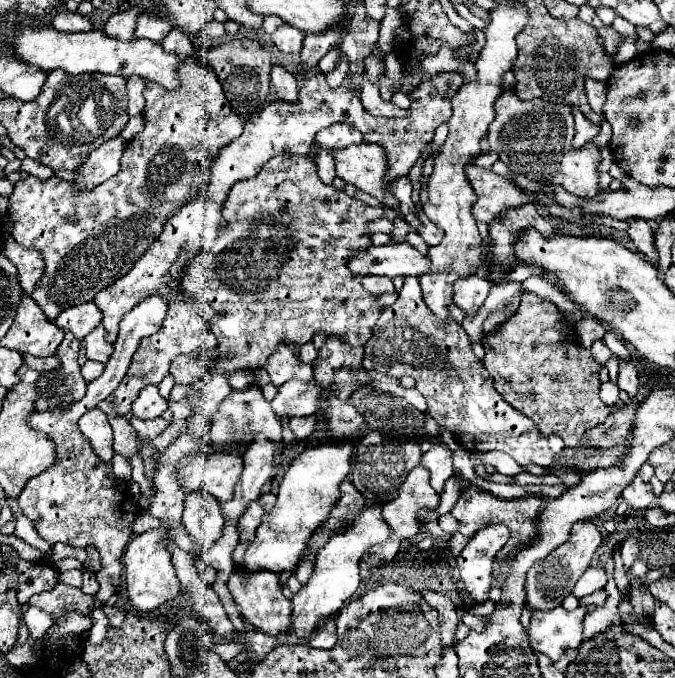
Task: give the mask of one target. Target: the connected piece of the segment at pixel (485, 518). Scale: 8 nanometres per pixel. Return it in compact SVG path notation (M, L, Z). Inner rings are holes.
M467 486L457 504L455 504L455 510L451 510L451 514L455 512L455 520L459 522L457 530L469 538L469 534L473 534L473 530L481 528L481 526L487 526L487 522L503 522L509 532L511 532L511 538L509 542L505 544L505 550L501 550L499 558L505 558L509 556L519 544L525 544L531 540L531 532L533 532L533 518L537 518L539 514L539 506L541 506L541 496L535 496L535 494L529 494L529 496L523 496L523 498L513 498L513 500L505 500L505 498L497 498L481 488L475 488L475 486Z

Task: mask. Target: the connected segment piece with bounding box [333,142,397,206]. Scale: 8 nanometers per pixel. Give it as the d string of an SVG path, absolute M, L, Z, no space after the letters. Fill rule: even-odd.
M357 144L343 150L333 150L337 176L347 184L355 184L359 190L379 198L387 206L395 206L395 198L389 192L389 184L383 184L383 174L387 170L387 158L377 144Z

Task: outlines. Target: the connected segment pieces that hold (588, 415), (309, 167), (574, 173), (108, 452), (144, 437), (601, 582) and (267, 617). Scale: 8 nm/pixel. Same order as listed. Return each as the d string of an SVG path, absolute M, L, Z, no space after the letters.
M525 292L521 296L519 310L511 318L507 318L495 332L487 334L481 344L485 348L483 364L493 378L495 390L507 404L529 416L543 436L557 434L565 442L565 446L577 446L589 428L603 424L605 418L611 414L611 408L605 406L599 398L601 366L593 360L589 350L579 346L575 330L565 322L559 308L551 300Z
M279 154L263 166L261 174L241 180L231 188L223 204L223 214L227 228L219 234L245 234L249 226L253 230L247 238L233 242L231 248L217 254L217 258L193 258L185 268L181 288L203 294L215 312L211 330L219 342L217 358L215 366L209 370L205 388L201 388L201 382L195 382L185 396L193 412L187 418L187 428L173 444L169 444L157 462L157 472L153 476L155 496L147 512L163 522L165 538L161 544L169 550L180 586L185 588L179 594L181 606L187 612L205 618L215 634L229 638L235 628L229 622L219 596L212 590L217 572L212 570L200 576L193 556L177 548L171 534L181 526L185 498L185 490L177 480L177 464L199 448L201 438L209 438L211 418L219 404L231 394L227 380L233 372L259 370L281 344L303 346L319 332L339 336L351 346L363 346L369 340L381 314L381 306L375 302L375 296L363 288L361 280L365 276L353 274L347 264L353 254L365 252L371 246L367 224L383 218L385 208L365 206L343 190L323 184L309 156Z
M503 92L501 98L497 100L497 118L489 126L489 150L499 156L499 160L511 170L511 172L521 172L527 178L537 178L539 182L551 182L551 184L561 184L567 192L581 196L581 198L591 198L599 192L599 162L601 162L601 150L593 142L587 142L583 148L573 148L571 146L573 138L573 112L571 106L567 104L551 104L541 98L535 100L519 100L513 92Z
M99 408L85 412L85 416L79 418L79 430L91 444L91 450L97 454L97 458L105 462L113 458L113 432L105 412L101 412Z
M131 418L131 426L133 426L135 432L137 432L137 440L143 444L143 442L149 442L149 440L157 438L157 436L169 426L169 422L163 420L163 418L153 418L153 420Z
M587 568L585 574L579 578L579 582L573 588L573 594L577 598L583 598L587 594L593 594L595 590L601 590L607 584L607 574L603 568Z
M233 574L227 582L229 592L233 594L233 600L237 602L243 618L265 632L267 636L285 634L291 630L291 602L281 594L281 584L277 574L255 574L253 582L241 582L237 574Z

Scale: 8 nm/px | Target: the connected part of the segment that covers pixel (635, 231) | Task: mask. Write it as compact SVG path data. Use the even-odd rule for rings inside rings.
M629 218L627 220L627 236L635 242L639 252L645 252L653 264L657 264L657 252L653 250L653 228L647 220L641 218Z

